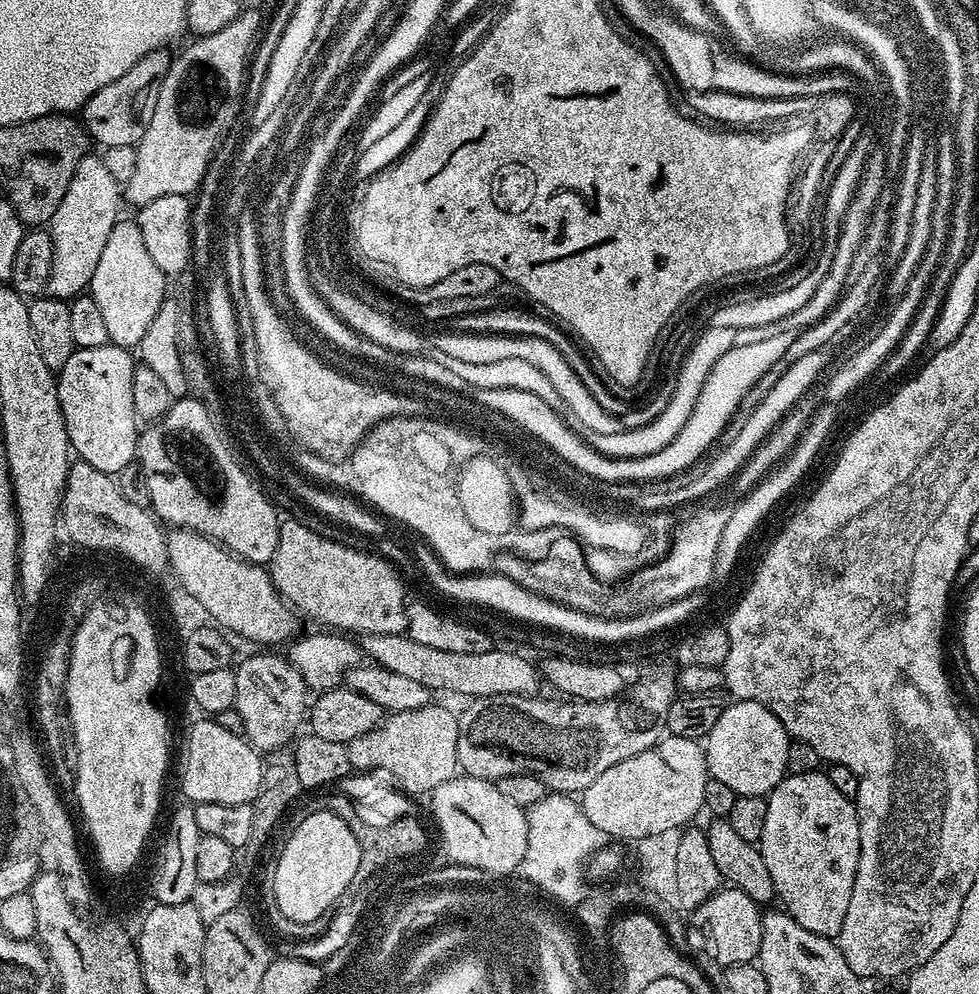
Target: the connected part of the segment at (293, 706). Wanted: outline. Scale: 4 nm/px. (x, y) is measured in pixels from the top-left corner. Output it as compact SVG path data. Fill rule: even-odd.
M264 650L261 656L248 656L235 665L236 702L235 710L242 714L242 733L245 740L261 754L273 752L293 743L294 737L301 731L300 723L306 720L306 705L310 700L310 690L304 684L302 674L283 655L271 656L271 651Z

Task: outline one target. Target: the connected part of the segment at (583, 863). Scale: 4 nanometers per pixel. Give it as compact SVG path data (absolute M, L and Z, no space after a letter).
M546 794L534 807L527 809L528 849L524 855L524 872L528 873L532 880L539 881L539 884L544 885L544 888L549 891L548 896L553 901L561 900L564 904L570 903L569 905L573 903L572 896L576 900L583 897L585 891L584 868L586 872L592 857L606 844L602 830L598 830L598 826L593 826L590 818L586 818L583 807L577 801L575 804L572 800L575 799L568 794Z

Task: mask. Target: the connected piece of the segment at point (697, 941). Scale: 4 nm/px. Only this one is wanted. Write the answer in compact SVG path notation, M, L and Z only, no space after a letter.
M731 886L721 887L702 906L691 909L686 920L686 944L701 952L708 960L725 968L732 964L750 964L757 959L762 943L761 905L746 898L742 890Z

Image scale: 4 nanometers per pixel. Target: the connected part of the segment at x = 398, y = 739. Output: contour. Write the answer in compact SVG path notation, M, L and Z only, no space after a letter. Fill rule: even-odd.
M433 702L422 706L418 710L406 710L405 712L393 712L387 718L380 721L380 725L362 738L354 738L348 746L348 757L353 769L361 773L369 772L372 769L381 768L392 776L397 785L405 787L409 794L424 792L430 794L442 782L446 782L451 776L457 775L458 765L458 716L454 711L443 708L439 702Z

